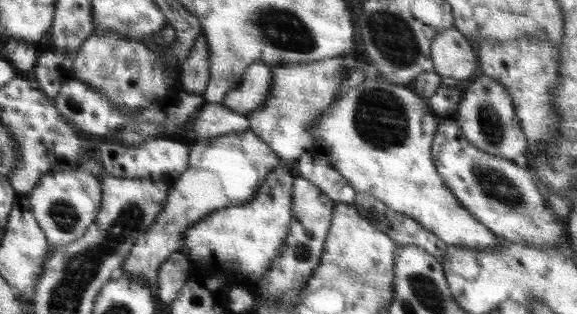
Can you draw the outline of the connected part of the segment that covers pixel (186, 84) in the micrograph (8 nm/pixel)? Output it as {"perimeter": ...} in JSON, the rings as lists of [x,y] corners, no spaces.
{"perimeter":[[[200,34],[195,39],[189,56],[180,66],[179,86],[189,94],[203,95],[209,83],[209,46],[205,36]]]}

